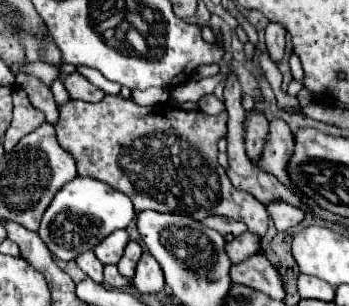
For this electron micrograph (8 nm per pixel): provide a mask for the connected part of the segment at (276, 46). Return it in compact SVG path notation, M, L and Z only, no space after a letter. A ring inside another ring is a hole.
M270 21L268 27L266 27L266 45L268 45L272 61L282 59L282 55L284 55L284 37L286 37L284 25Z

